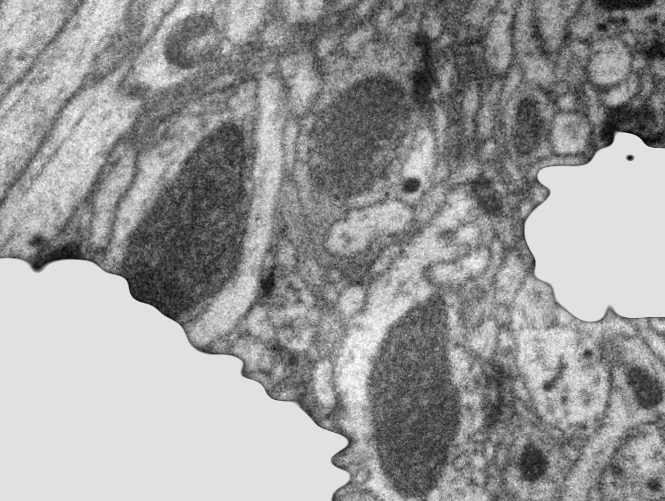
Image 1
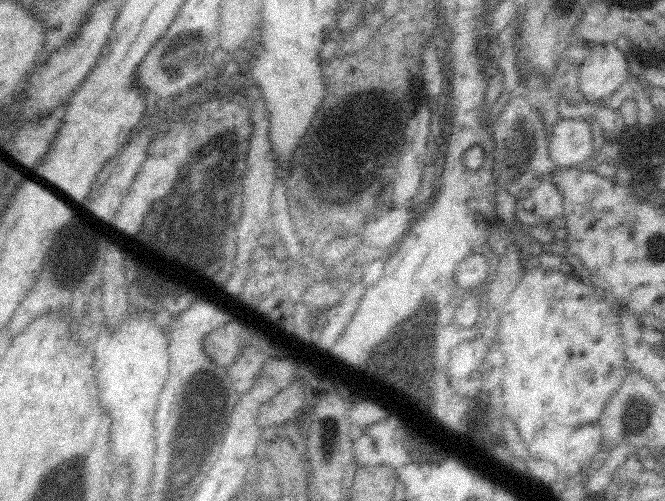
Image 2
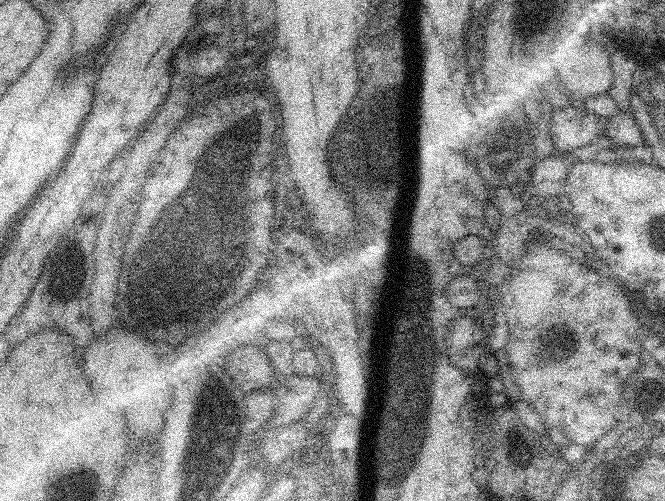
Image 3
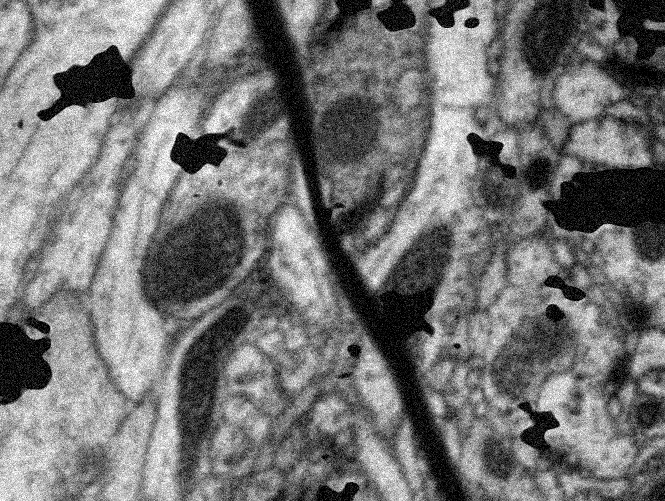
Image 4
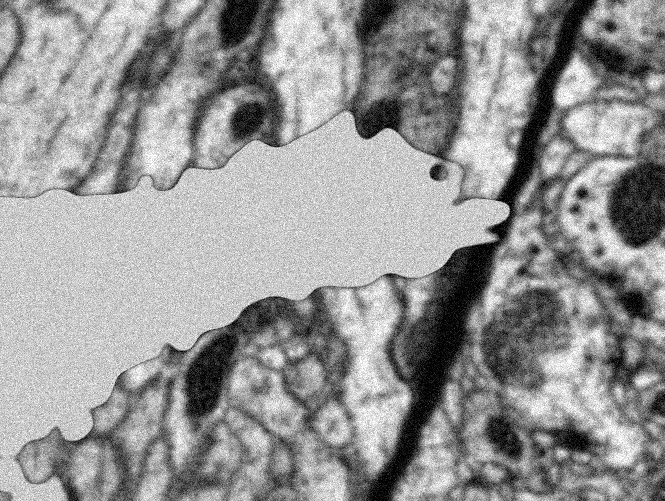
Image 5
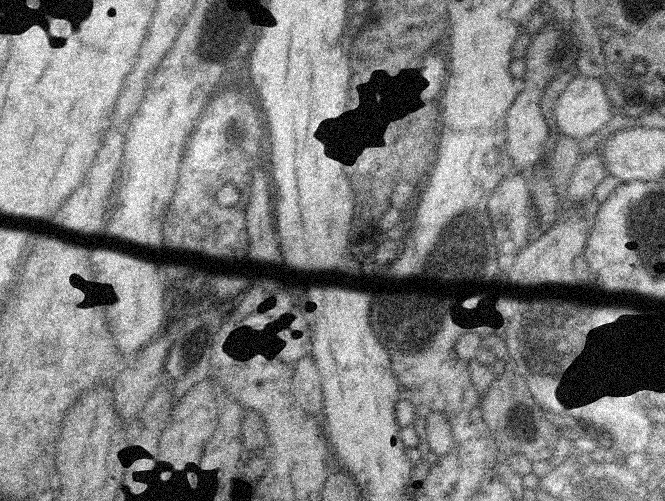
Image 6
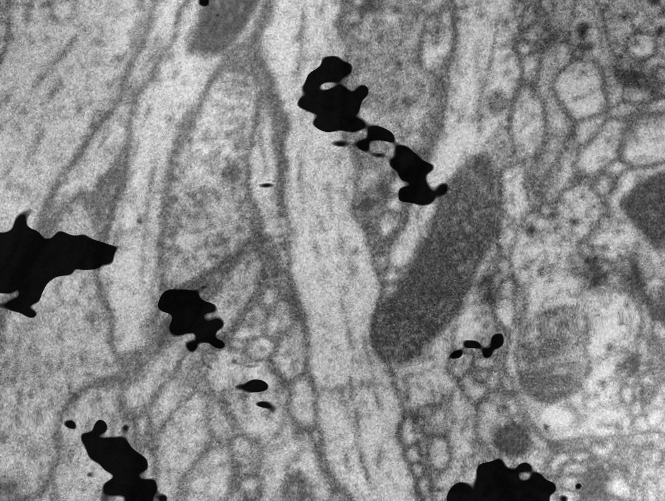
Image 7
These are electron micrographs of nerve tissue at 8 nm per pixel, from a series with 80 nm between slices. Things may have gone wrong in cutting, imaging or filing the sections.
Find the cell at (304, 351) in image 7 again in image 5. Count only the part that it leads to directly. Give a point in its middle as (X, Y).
(305, 379)

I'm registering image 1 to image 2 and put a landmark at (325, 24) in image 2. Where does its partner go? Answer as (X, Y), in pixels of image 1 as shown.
(333, 12)

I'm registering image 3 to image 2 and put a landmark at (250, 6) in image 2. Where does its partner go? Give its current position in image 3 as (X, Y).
(270, 3)

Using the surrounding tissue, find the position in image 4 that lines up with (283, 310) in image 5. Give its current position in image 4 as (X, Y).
(289, 294)

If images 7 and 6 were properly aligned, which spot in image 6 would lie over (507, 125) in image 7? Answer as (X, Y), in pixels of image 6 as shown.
(504, 148)

